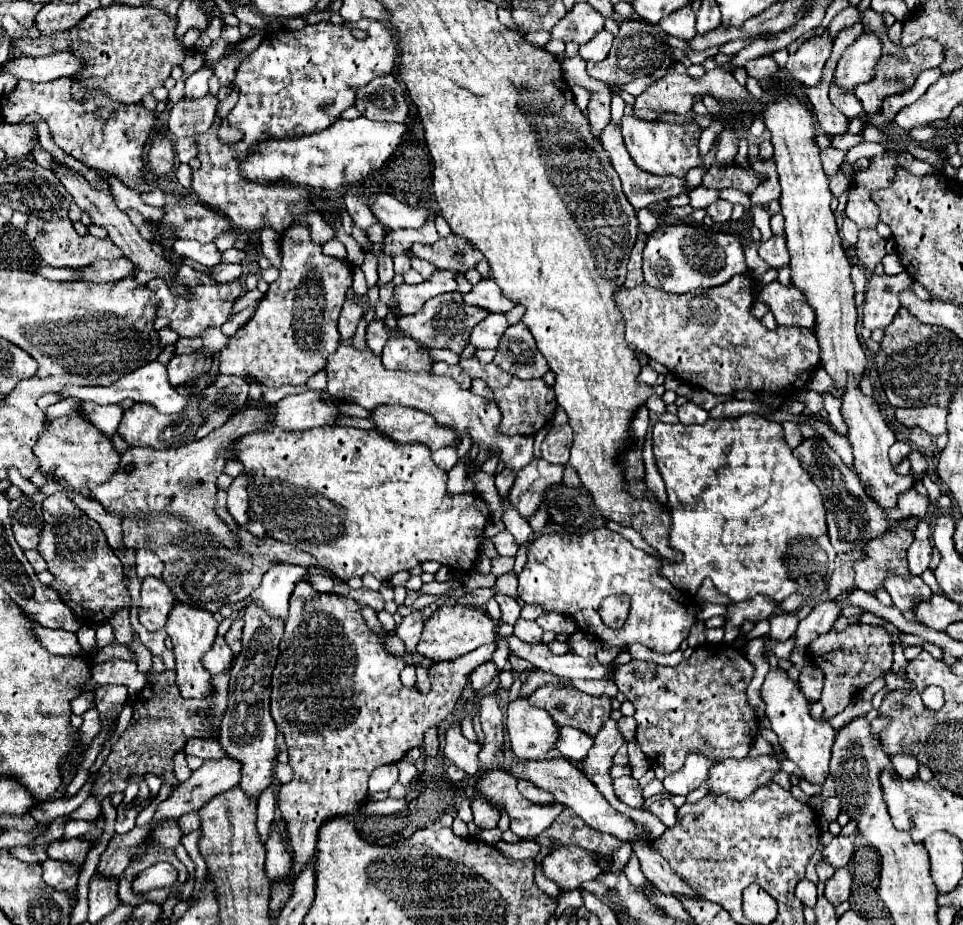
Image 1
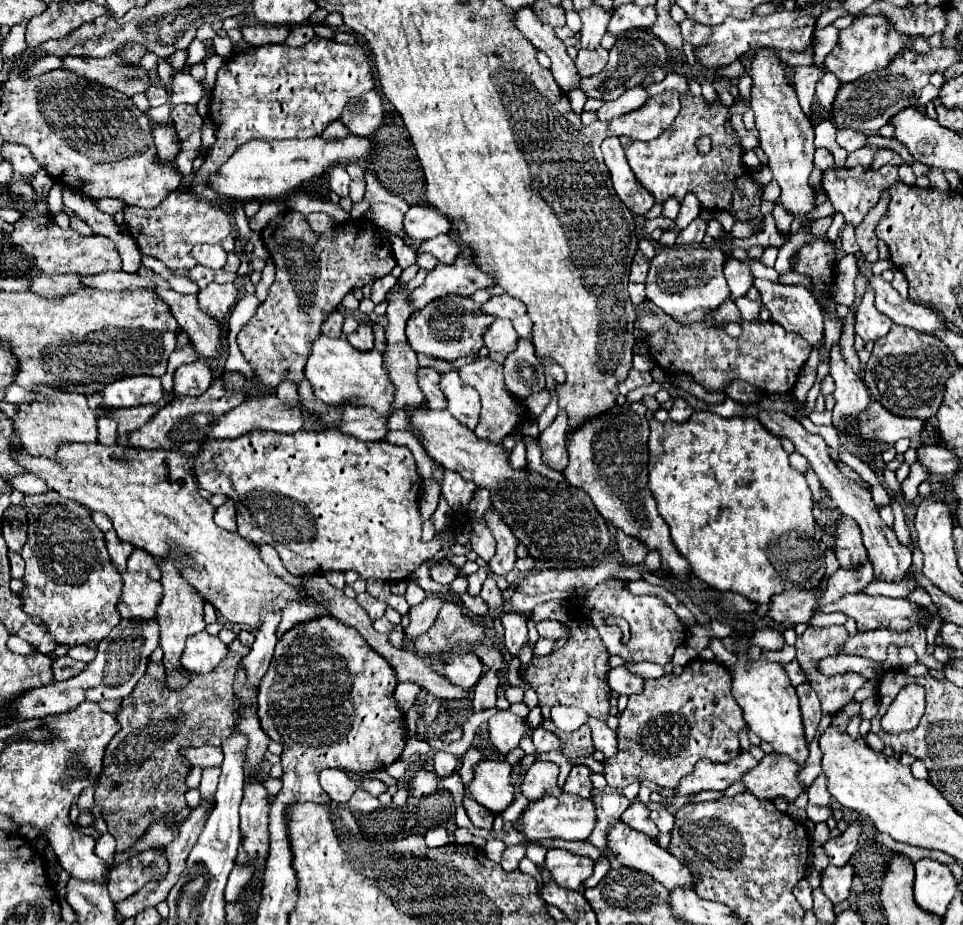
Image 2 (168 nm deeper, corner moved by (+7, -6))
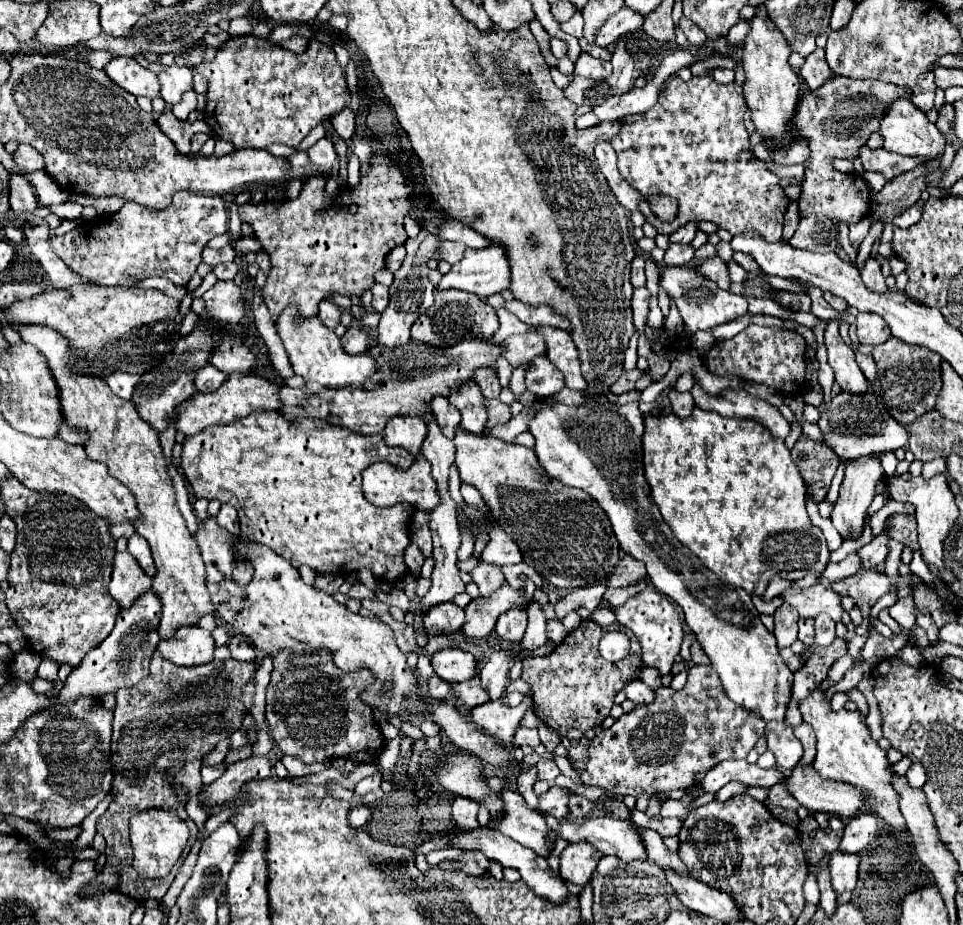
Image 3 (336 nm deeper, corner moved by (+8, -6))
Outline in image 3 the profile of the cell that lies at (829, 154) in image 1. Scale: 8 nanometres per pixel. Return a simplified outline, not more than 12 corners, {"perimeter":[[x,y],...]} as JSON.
{"perimeter":[[910,99],[886,107],[892,153],[936,159],[946,139]]}

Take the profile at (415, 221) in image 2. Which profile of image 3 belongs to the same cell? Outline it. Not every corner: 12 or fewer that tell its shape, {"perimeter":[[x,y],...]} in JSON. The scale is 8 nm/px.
{"perimeter":[[454,219],[438,227],[442,241],[460,241],[470,249],[494,245],[472,227]]}

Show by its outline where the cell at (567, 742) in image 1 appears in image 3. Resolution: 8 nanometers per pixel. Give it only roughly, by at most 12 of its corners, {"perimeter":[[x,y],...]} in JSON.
{"perimeter":[[518,725],[514,747],[540,745],[534,727]]}

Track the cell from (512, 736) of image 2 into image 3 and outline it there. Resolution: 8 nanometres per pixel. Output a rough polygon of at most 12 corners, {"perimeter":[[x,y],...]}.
{"perimeter":[[498,701],[474,707],[478,727],[514,751],[514,731],[530,707]]}

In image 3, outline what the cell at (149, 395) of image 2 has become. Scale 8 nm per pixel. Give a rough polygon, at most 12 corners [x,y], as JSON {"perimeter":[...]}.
{"perimeter":[[110,373],[106,383],[118,397],[130,399],[138,377]]}

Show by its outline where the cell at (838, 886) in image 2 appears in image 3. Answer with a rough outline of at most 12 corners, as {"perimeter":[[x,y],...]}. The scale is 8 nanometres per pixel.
{"perimeter":[[830,855],[834,891],[852,891],[858,881],[860,857]]}

